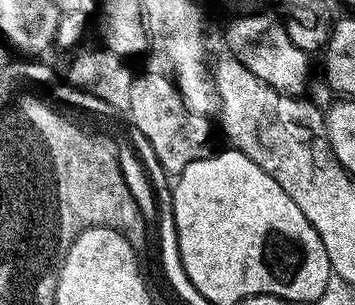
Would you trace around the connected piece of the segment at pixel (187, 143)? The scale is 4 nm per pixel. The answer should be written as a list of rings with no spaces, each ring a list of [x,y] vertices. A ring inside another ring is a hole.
[[[140,72],[130,90],[130,106],[127,115],[132,116],[133,129],[141,132],[150,146],[147,151],[156,155],[156,160],[171,174],[179,174],[190,162],[213,155],[212,132],[214,125],[202,114],[192,112],[175,83],[160,72]],[[165,76],[165,77],[164,77]]]

